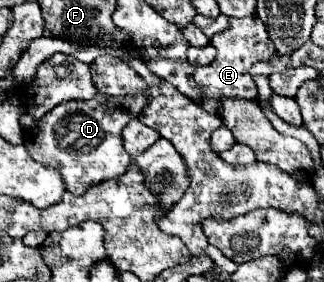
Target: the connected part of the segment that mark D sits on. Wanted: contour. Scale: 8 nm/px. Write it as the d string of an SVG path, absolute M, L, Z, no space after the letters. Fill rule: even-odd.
M96 94L88 102L64 102L48 112L44 118L36 120L34 128L24 132L24 146L28 154L46 166L60 172L66 190L74 196L82 196L90 186L104 180L114 180L126 172L132 158L124 150L120 132L122 128L138 116L138 112L148 104L148 96L108 96Z

